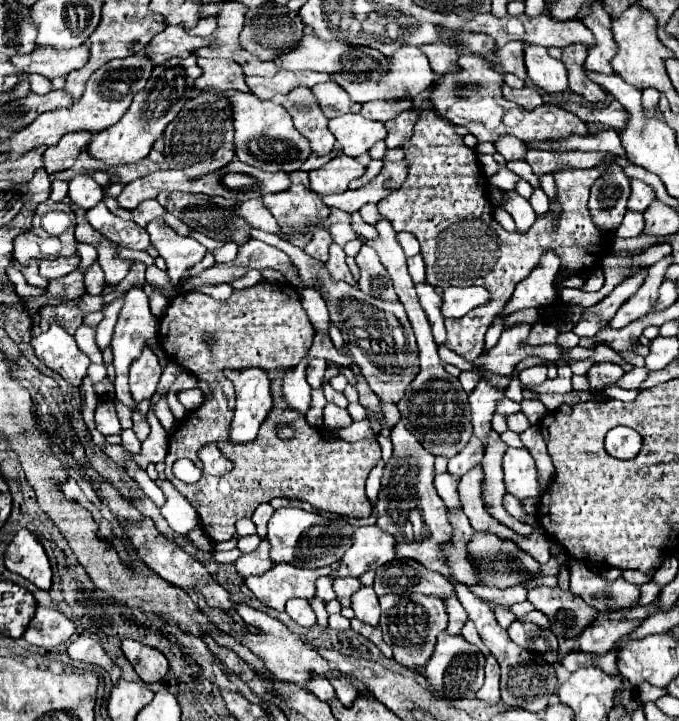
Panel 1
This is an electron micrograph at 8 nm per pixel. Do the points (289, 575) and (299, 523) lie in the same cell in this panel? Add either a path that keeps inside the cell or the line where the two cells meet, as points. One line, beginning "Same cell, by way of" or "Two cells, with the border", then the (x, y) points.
Two cells, with the border (273, 565), (279, 563), (288, 563), (292, 566), (296, 566), (296, 568), (322, 569), (325, 567), (330, 567), (332, 564), (334, 564)

